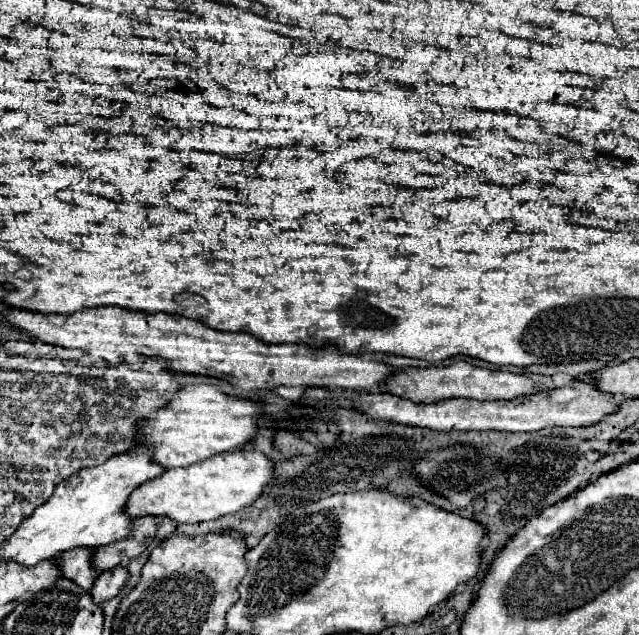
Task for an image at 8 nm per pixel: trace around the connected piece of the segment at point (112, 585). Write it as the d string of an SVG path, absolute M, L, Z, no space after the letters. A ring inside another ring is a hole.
M115 566L111 570L101 572L91 588L91 598L95 598L95 602L99 602L99 604L115 598L117 592L125 586L127 578L129 578L129 572L123 566Z

